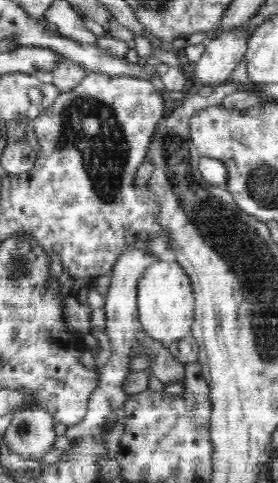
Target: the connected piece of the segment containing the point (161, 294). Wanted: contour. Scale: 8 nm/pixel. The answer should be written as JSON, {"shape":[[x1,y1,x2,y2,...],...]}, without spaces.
{"shape":[[160,258,145,268,137,284,137,307,144,334,156,342,168,346,190,336,195,318,195,293,179,261]]}

